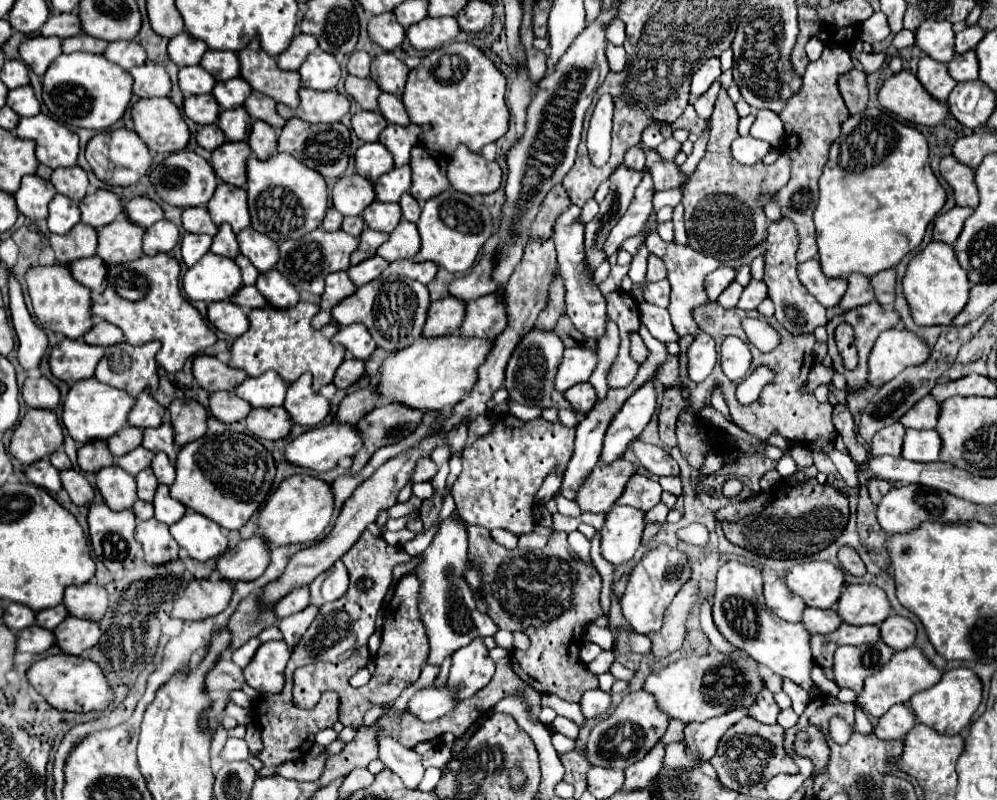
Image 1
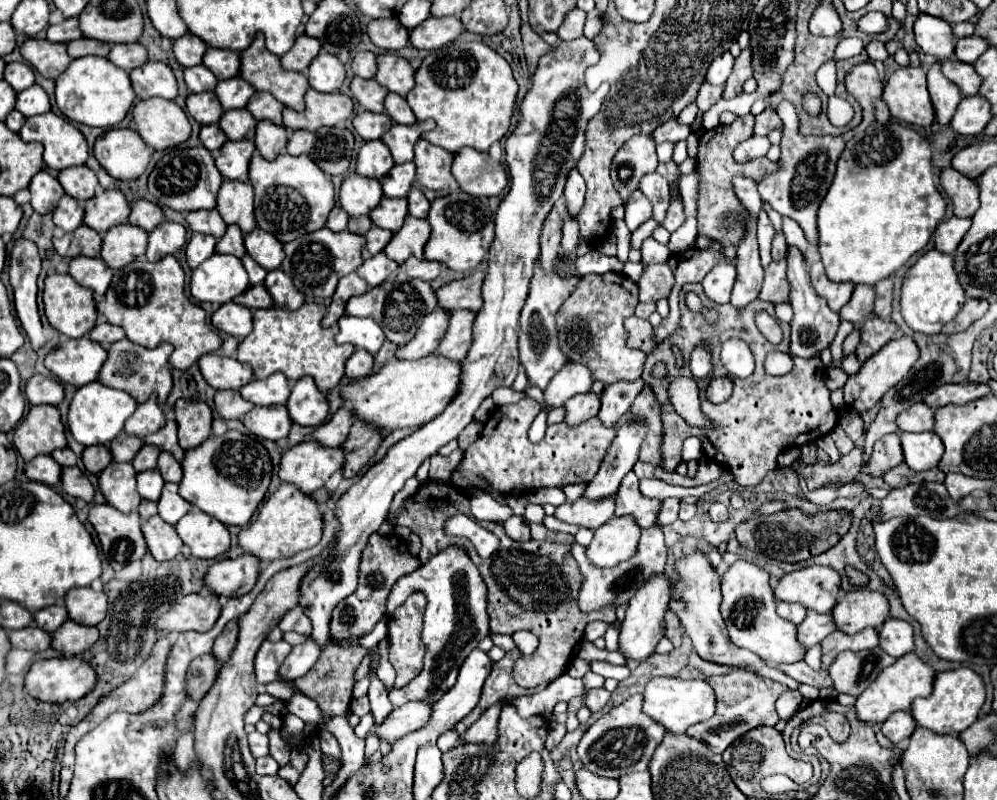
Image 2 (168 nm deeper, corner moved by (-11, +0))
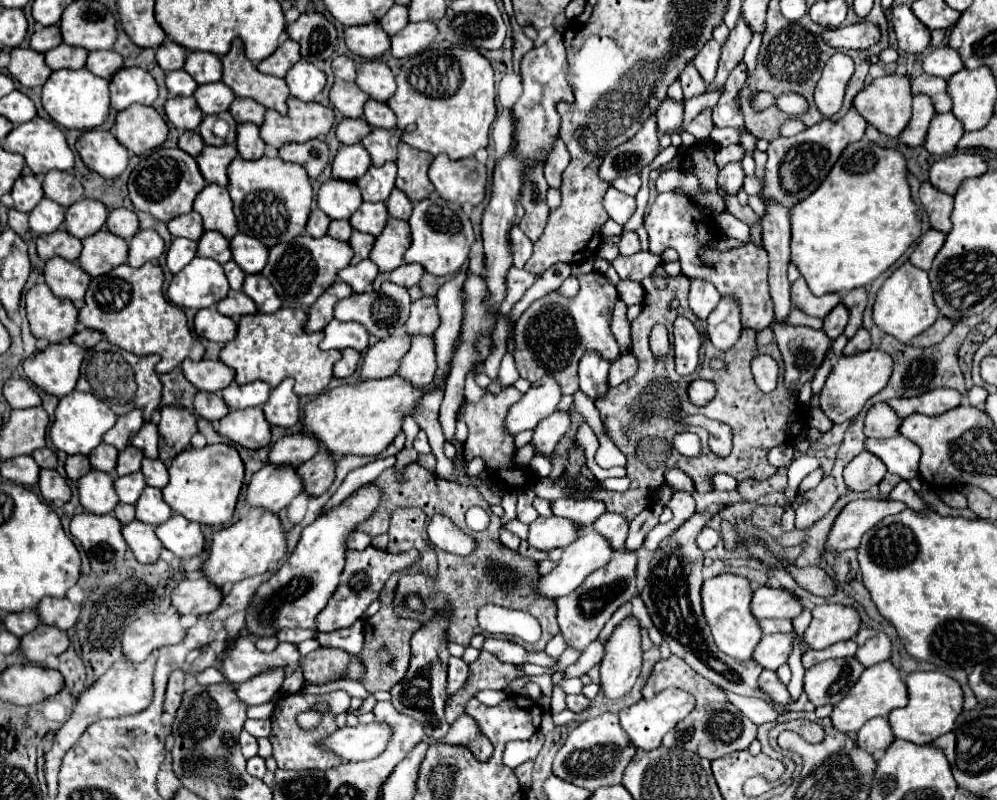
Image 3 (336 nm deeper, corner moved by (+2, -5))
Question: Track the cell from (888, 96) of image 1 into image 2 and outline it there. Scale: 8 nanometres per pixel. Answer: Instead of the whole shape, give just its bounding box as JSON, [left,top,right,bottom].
[883,67,935,127]

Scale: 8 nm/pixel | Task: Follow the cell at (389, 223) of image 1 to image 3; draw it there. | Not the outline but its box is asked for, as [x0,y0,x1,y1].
[350,202,388,236]

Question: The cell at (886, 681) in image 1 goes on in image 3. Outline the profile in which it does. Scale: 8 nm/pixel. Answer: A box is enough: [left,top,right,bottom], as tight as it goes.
[830,660,908,732]

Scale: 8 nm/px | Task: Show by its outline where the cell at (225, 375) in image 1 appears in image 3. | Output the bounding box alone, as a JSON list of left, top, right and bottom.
[182,360,234,392]

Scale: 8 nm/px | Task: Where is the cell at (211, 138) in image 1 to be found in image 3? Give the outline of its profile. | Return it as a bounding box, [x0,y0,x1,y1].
[178,130,204,158]

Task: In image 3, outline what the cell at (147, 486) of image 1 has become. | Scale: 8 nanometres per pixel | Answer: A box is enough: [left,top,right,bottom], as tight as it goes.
[116,472,146,504]

